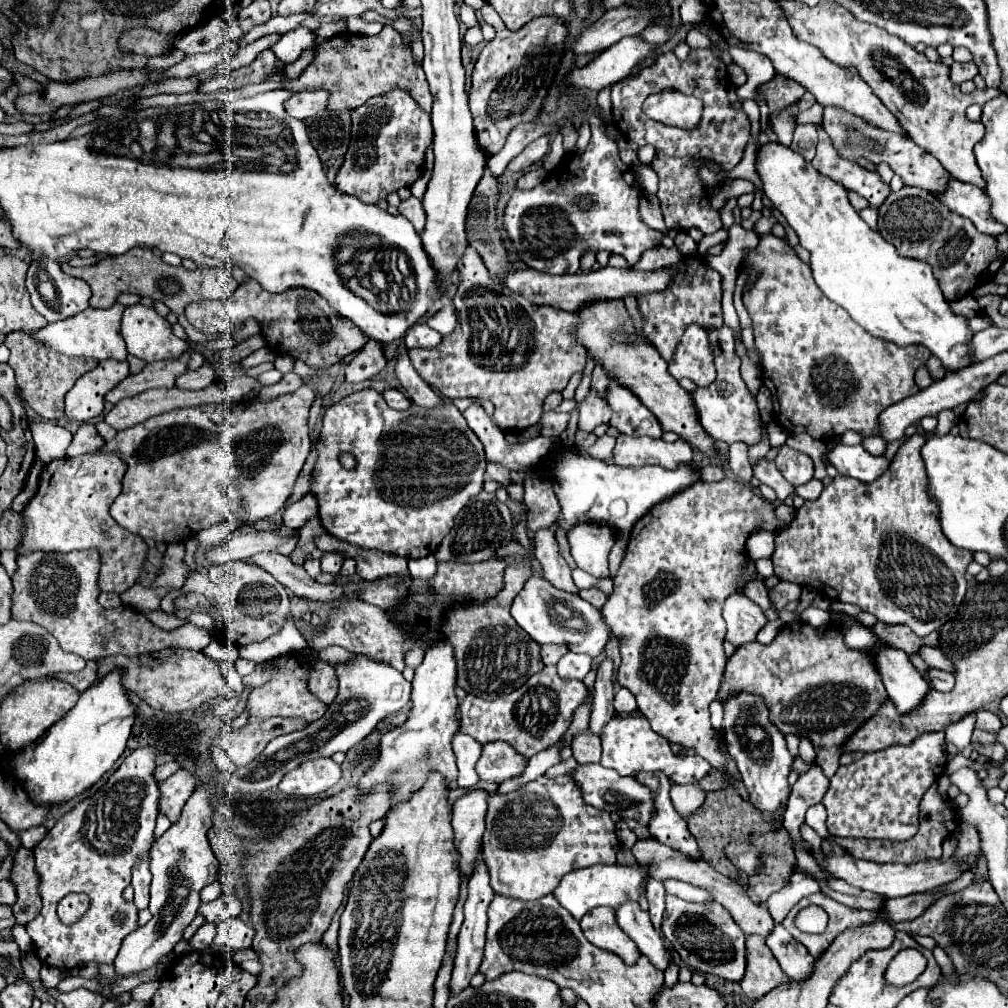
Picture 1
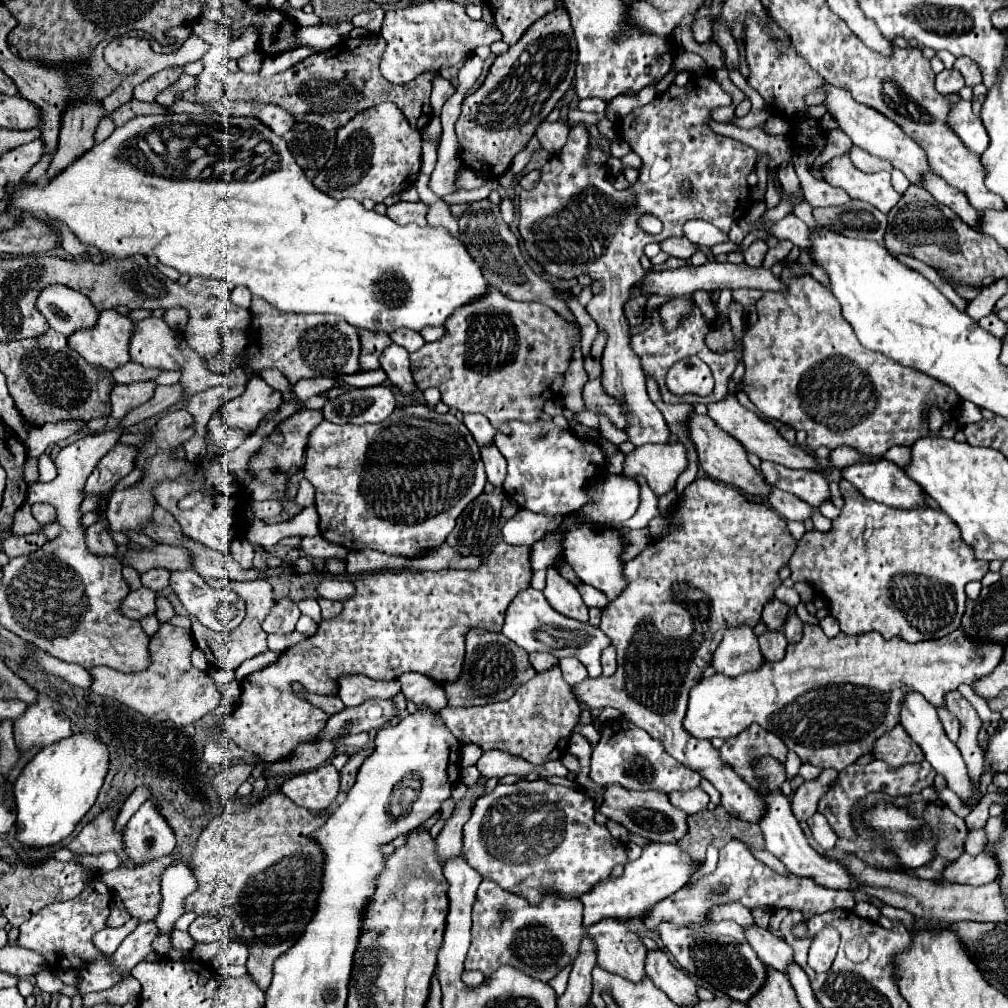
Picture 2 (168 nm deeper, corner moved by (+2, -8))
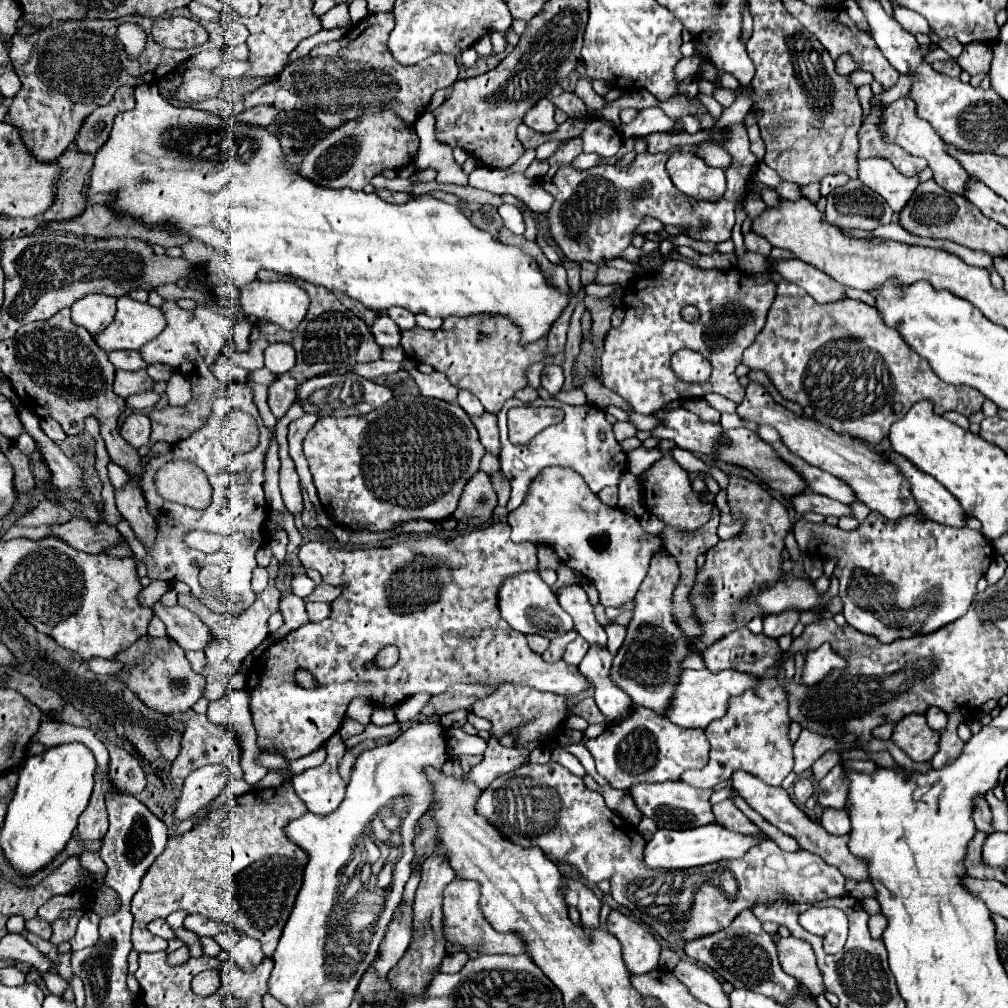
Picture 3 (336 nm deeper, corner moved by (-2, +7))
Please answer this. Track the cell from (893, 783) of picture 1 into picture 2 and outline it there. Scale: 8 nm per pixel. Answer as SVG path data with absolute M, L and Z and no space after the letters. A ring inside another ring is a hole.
M877 759L871 761L871 763L867 763L867 765L851 765L847 769L839 771L839 777L831 783L829 791L819 801L819 813L825 815L825 819L829 821L831 829L835 831L837 837L855 839L857 837L857 829L853 827L851 809L867 793L881 791L881 793L887 793L891 797L915 795L915 793L921 793L925 787L931 787L933 785L933 777L935 777L935 769L927 761L913 763L913 765L903 765L903 767L891 767L891 765L887 765L883 761L877 761Z

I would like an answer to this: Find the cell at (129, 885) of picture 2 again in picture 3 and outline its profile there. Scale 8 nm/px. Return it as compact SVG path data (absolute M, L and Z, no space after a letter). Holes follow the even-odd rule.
M291 784L269 790L251 790L239 798L233 798L227 806L209 814L209 818L197 828L185 832L183 836L169 838L165 852L155 860L141 880L141 888L131 900L133 912L133 948L138 953L166 950L168 942L148 933L147 924L155 918L165 918L175 910L187 914L201 914L215 922L227 922L241 934L257 938L267 956L273 954L287 916L295 904L295 896L303 882L303 868L307 864L307 854L291 844L283 834L283 826L297 816L307 812L305 804L299 800Z

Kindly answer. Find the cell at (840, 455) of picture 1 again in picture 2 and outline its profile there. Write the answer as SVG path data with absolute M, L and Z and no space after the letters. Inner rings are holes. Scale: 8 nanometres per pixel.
M883 457L845 467L845 469L841 469L841 475L843 475L843 479L851 481L865 499L873 499L877 503L883 503L883 505L889 505L895 509L915 509L925 503L921 487L913 479L909 479L901 467L897 467L895 463L891 463Z

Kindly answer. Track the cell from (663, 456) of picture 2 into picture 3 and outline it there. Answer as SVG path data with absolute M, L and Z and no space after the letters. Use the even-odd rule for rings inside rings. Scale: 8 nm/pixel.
M665 440L661 444L661 448L665 450L665 456L639 476L641 486L643 486L643 502L645 502L645 508L651 514L655 514L659 520L663 520L667 526L681 530L681 532L695 532L697 528L701 528L703 524L709 522L713 506L715 506L715 496L713 494L697 494L693 490L691 480L689 480L689 472L683 470L669 454L673 446L675 444Z

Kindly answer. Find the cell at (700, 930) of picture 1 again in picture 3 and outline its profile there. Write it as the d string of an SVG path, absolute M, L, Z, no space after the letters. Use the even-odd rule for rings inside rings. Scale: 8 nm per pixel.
M751 910L741 912L729 930L717 932L715 936L705 936L685 944L685 954L711 970L715 970L721 978L725 978L733 988L747 988L751 992L773 998L775 1002L789 1006L791 998L799 992L799 982L793 976L787 976L779 964L777 948L773 938L761 928L761 922L755 918Z

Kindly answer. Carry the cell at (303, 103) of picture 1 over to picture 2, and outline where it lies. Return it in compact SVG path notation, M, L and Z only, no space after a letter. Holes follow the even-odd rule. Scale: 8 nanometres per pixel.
M273 103L261 107L255 115L257 119L263 119L263 123L267 123L267 127L271 127L277 135L285 135L295 125L295 117L287 109Z

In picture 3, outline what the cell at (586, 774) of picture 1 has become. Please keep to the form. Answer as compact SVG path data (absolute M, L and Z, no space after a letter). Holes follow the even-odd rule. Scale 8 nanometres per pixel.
M663 782L663 784L637 784L629 792L631 792L637 808L647 818L653 818L659 828L689 830L689 828L697 828L697 826L715 822L715 816L713 816L711 804L709 804L713 790L699 790L685 782Z

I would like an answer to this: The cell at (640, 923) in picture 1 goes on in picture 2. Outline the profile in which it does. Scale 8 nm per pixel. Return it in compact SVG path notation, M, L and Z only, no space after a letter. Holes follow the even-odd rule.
M661 949L649 951L649 955L645 959L645 973L661 991L667 993L667 997L673 1003L691 1007L699 1001L695 995L695 991L697 991L695 981L683 969L677 969L669 961L665 951L661 951Z

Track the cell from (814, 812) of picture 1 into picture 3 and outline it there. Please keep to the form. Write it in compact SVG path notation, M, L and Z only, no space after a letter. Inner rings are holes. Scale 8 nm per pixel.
M827 808L827 810L823 810L821 824L829 834L835 834L835 836L843 836L843 834L851 832L851 822L849 822L847 812L835 812L835 810Z

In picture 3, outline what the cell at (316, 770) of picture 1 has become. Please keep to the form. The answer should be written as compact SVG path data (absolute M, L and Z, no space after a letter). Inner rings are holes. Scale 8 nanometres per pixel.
M339 734L331 736L325 744L327 758L321 766L309 768L303 774L293 776L293 788L297 796L305 802L307 810L313 814L331 814L339 808L345 798L347 784L337 772L337 766L347 752L345 742Z

